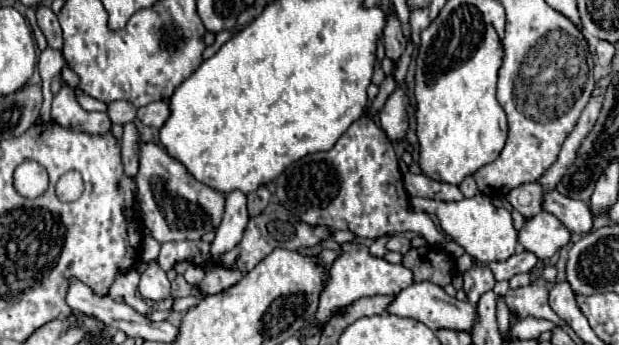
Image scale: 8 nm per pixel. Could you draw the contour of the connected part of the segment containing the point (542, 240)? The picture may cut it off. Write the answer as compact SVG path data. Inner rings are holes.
M537 213L535 217L525 219L525 225L519 231L519 243L525 251L531 251L537 259L553 257L563 245L569 243L571 233L563 223L551 213Z

